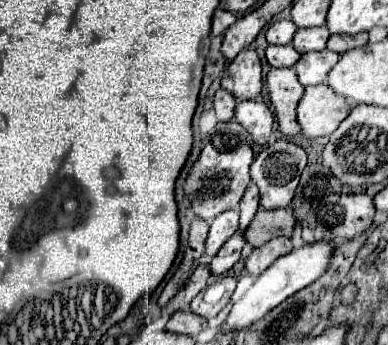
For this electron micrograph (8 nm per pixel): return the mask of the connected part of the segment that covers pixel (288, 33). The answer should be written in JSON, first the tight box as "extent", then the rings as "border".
{"extent":[266,20,296,44],"border":[[[280,20],[268,26],[266,30],[266,40],[270,44],[290,44],[296,32],[296,24],[292,20]]]}

